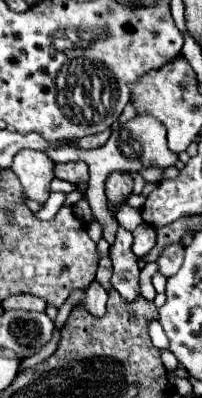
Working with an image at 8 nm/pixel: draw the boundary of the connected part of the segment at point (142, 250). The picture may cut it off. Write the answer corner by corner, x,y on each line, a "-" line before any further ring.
148,223
138,225
134,229
134,245
132,245
134,255
144,257
154,245
156,245
156,231

